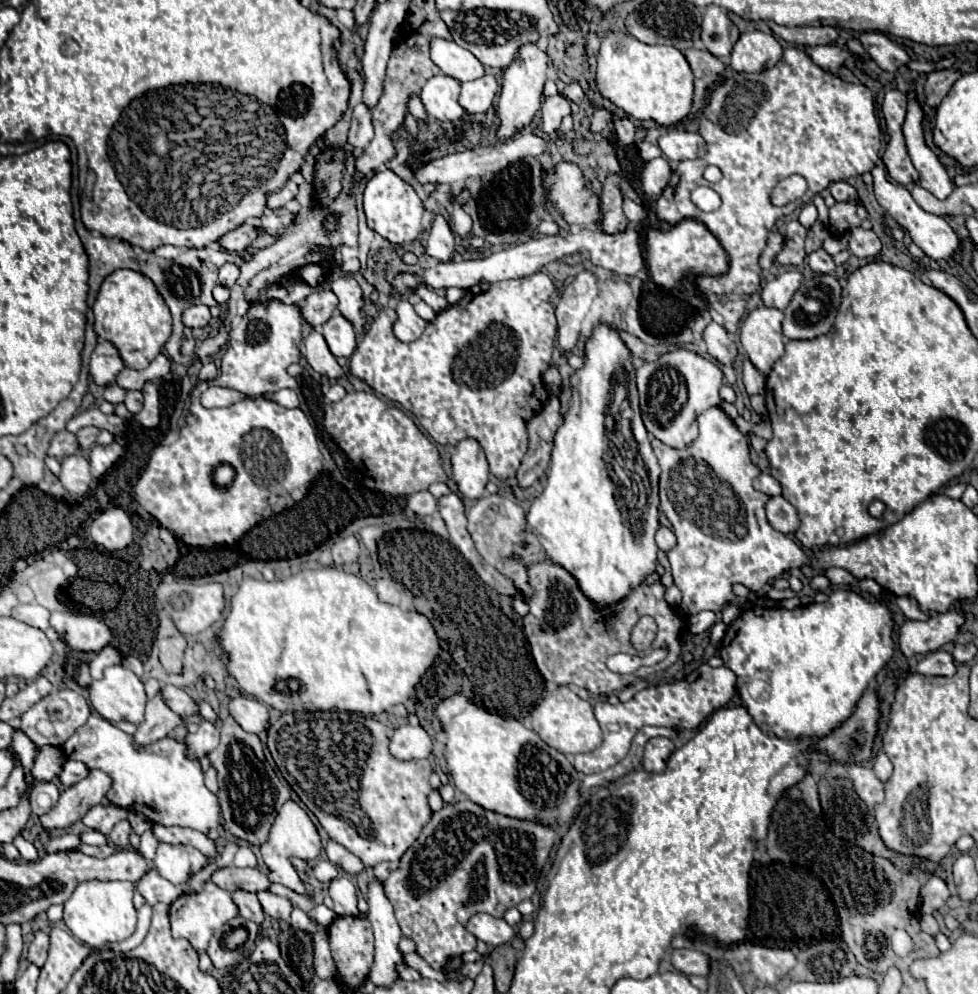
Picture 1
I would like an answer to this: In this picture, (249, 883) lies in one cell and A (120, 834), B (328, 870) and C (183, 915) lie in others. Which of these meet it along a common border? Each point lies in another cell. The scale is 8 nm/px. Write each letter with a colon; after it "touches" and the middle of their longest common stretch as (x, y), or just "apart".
A: apart
B: apart
C: touches (219, 886)

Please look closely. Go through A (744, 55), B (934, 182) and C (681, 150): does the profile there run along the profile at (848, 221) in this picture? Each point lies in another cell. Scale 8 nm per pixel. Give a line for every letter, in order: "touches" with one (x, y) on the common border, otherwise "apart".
A: apart
B: apart
C: apart

